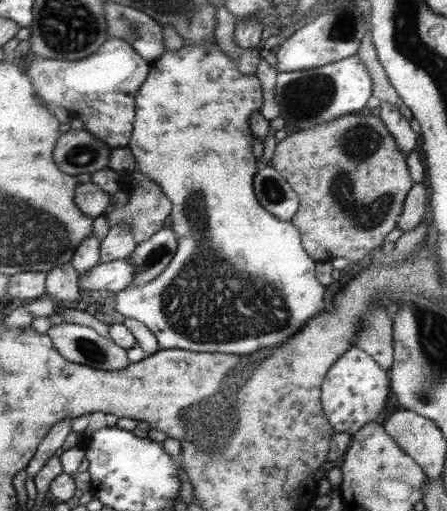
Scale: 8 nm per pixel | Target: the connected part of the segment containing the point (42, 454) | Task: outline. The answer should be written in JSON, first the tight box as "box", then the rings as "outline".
{"box":[25,417,72,477],"outline":[[[71,417],[64,418],[63,420],[56,422],[48,430],[48,433],[44,436],[41,444],[39,444],[36,454],[33,456],[33,459],[29,462],[29,465],[25,470],[28,476],[34,477],[37,475],[37,472],[42,470],[51,458],[55,457],[55,452],[63,446],[67,434],[72,431],[71,419]]]}

